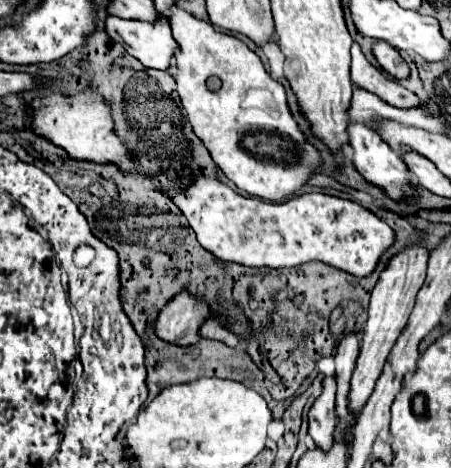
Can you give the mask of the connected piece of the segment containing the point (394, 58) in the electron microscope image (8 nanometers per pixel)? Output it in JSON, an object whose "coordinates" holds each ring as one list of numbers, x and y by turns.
{"coordinates":[[377,41,377,43,371,47,371,51,373,51,377,63,381,65,381,69,387,71,391,77,395,77,395,79,405,79,405,77,409,75,407,63,401,59,401,55,399,55,393,47,385,45,383,41]]}

